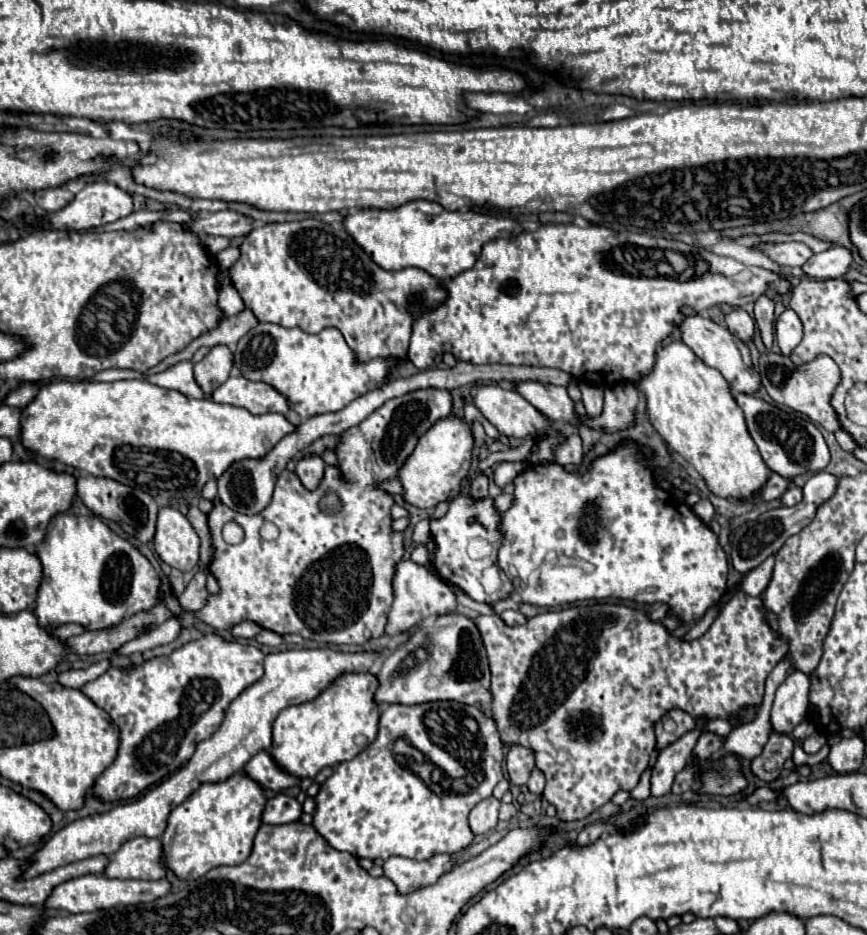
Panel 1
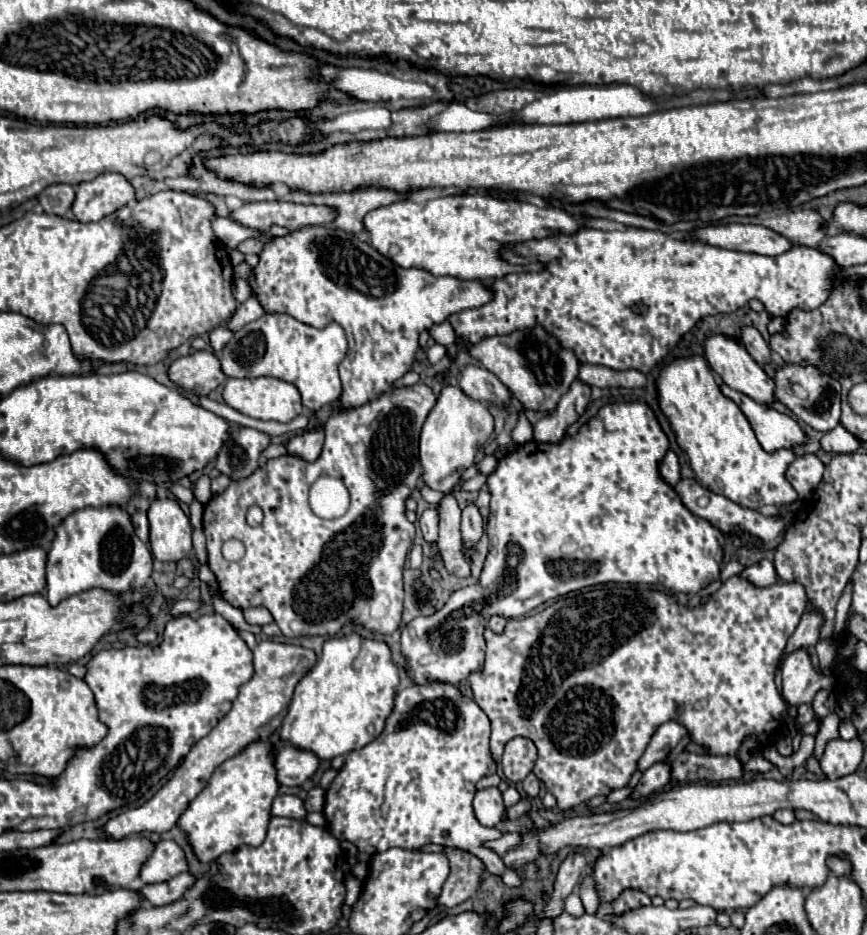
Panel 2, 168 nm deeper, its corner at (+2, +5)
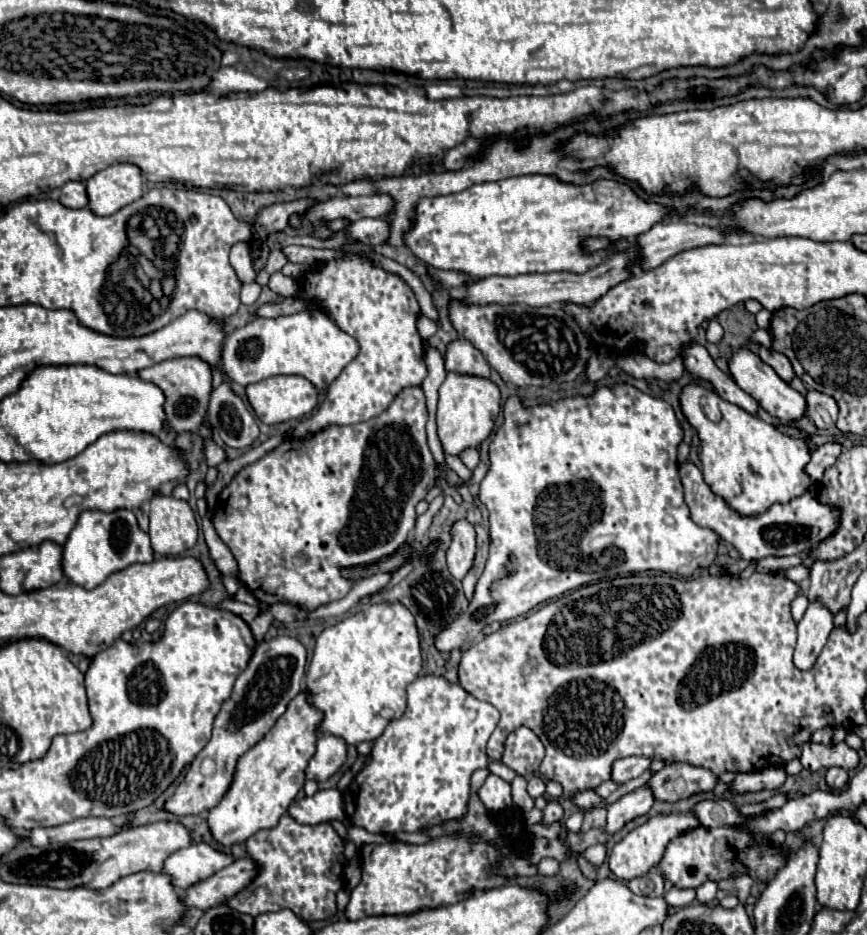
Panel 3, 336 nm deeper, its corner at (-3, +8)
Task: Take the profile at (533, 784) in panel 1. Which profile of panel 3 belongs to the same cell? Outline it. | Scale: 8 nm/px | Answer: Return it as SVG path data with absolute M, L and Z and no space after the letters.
M537 775L529 777L527 791L529 791L529 795L531 795L533 799L535 799L535 797L541 797L541 795L545 793L545 783L543 783L543 779L541 779L541 777L537 777Z

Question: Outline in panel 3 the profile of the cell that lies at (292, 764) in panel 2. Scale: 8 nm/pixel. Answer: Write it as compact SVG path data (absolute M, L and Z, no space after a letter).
M319 735L317 751L305 769L305 777L313 781L325 781L343 765L345 757L347 745L343 739L335 739L333 735Z

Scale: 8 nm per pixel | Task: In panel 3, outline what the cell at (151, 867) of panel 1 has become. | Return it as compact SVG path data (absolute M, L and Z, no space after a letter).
M193 843L185 849L171 853L165 859L161 873L169 875L171 883L177 889L187 889L199 879L207 879L207 875L213 875L215 871L227 867L227 863L231 861L231 855L219 853L207 843Z

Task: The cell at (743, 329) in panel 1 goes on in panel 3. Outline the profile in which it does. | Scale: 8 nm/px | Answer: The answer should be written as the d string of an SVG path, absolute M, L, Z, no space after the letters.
M761 347L759 349L759 357L769 365L769 367L773 367L775 369L775 373L783 379L783 381L791 381L793 379L793 367L791 367L791 363L789 363L789 359L783 355L783 353L773 353L771 349L765 349L765 347Z

